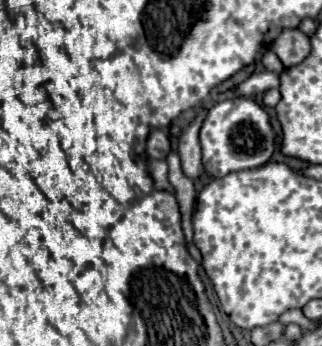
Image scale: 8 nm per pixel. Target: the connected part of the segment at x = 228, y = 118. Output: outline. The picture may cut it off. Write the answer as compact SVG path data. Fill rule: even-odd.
M234 98L214 104L200 128L204 172L212 178L226 176L228 172L258 168L276 152L276 134L270 126L268 112L250 98Z

